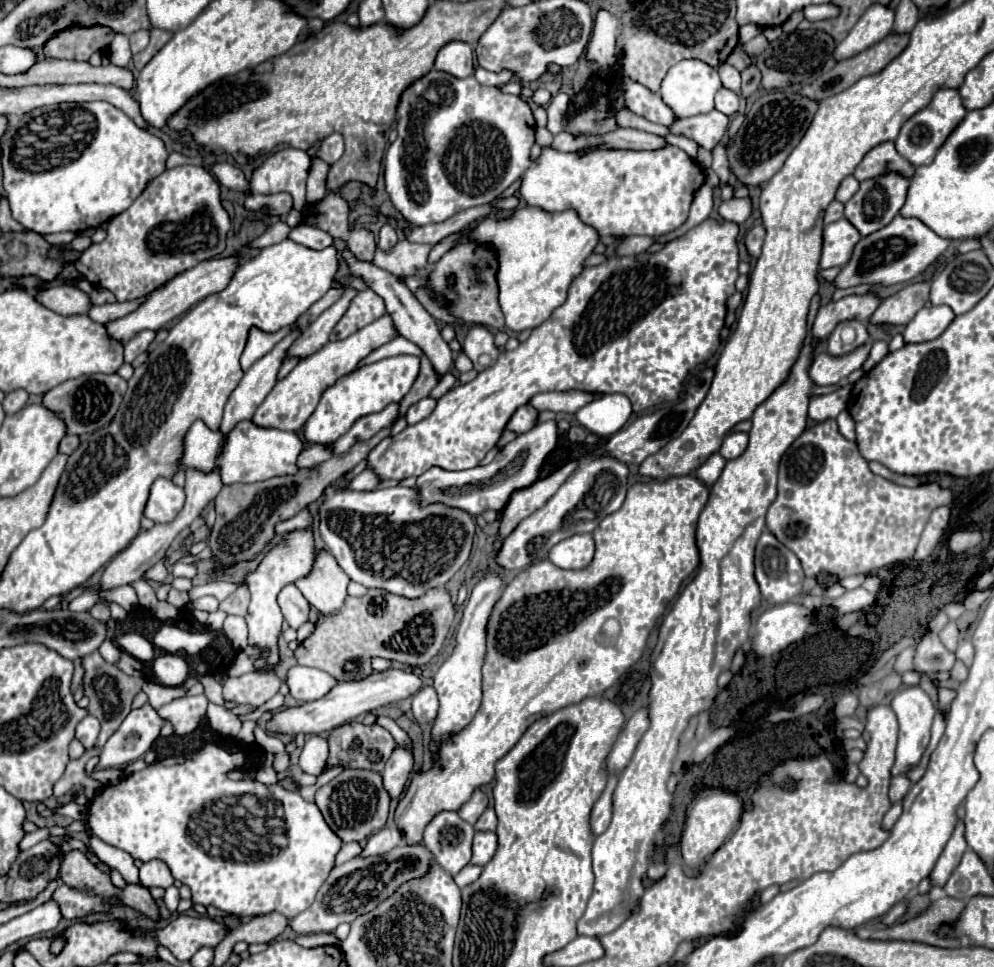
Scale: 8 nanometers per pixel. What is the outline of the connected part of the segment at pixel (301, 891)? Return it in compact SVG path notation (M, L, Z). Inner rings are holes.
M200 728L202 746L196 752L186 754L182 764L164 766L150 764L140 772L124 776L118 784L108 784L88 804L88 818L76 820L68 827L38 828L26 833L19 843L26 850L49 836L61 838L65 834L86 832L102 842L128 852L134 860L162 860L170 868L172 876L192 890L192 902L214 906L222 912L238 914L244 918L280 912L292 918L306 910L334 868L334 856L342 846L342 840L324 822L318 806L306 802L300 792L284 790L282 786L270 786L270 794L264 794L264 784L256 780L230 780L228 772L244 768L246 754L230 752L216 742L210 730ZM270 804L282 804L282 810L268 810Z

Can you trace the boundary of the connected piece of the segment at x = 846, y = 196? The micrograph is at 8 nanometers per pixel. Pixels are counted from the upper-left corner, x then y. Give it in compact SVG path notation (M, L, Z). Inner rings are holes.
M854 176L844 178L842 184L840 184L840 188L838 188L838 192L836 192L836 200L838 202L848 202L858 192L858 186L860 186L860 182Z

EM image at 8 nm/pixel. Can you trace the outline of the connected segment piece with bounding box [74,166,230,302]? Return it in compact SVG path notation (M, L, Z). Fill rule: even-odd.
M176 166L156 176L126 212L114 216L106 240L84 250L74 266L92 286L110 290L118 302L134 300L198 262L220 256L228 230L230 218L220 204L214 176L202 166Z

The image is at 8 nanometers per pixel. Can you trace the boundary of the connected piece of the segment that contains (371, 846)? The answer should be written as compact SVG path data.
M396 826L382 828L380 832L376 832L374 836L370 836L370 838L368 838L366 846L364 846L364 848L362 848L362 852L360 852L360 858L370 858L370 856L386 854L388 850L396 848L400 842L402 842L402 834L398 832L398 828L396 828Z

